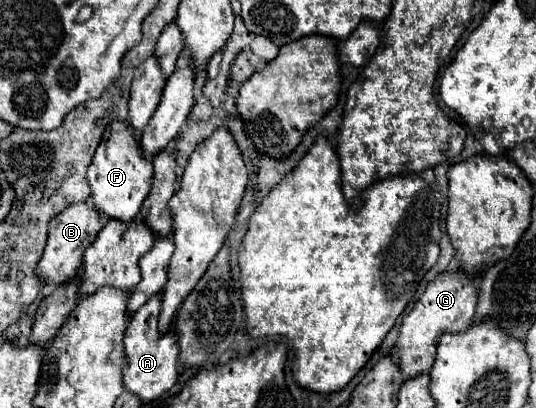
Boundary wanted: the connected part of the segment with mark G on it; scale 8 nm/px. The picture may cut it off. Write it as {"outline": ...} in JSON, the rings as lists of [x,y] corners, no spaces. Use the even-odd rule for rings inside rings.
{"outline":[[[439,273],[433,283],[427,285],[421,299],[415,303],[413,311],[403,319],[397,353],[399,353],[399,369],[405,379],[413,379],[421,373],[427,373],[429,361],[435,361],[435,347],[443,333],[465,333],[471,325],[473,313],[477,307],[477,289],[469,277],[463,273]]]}

